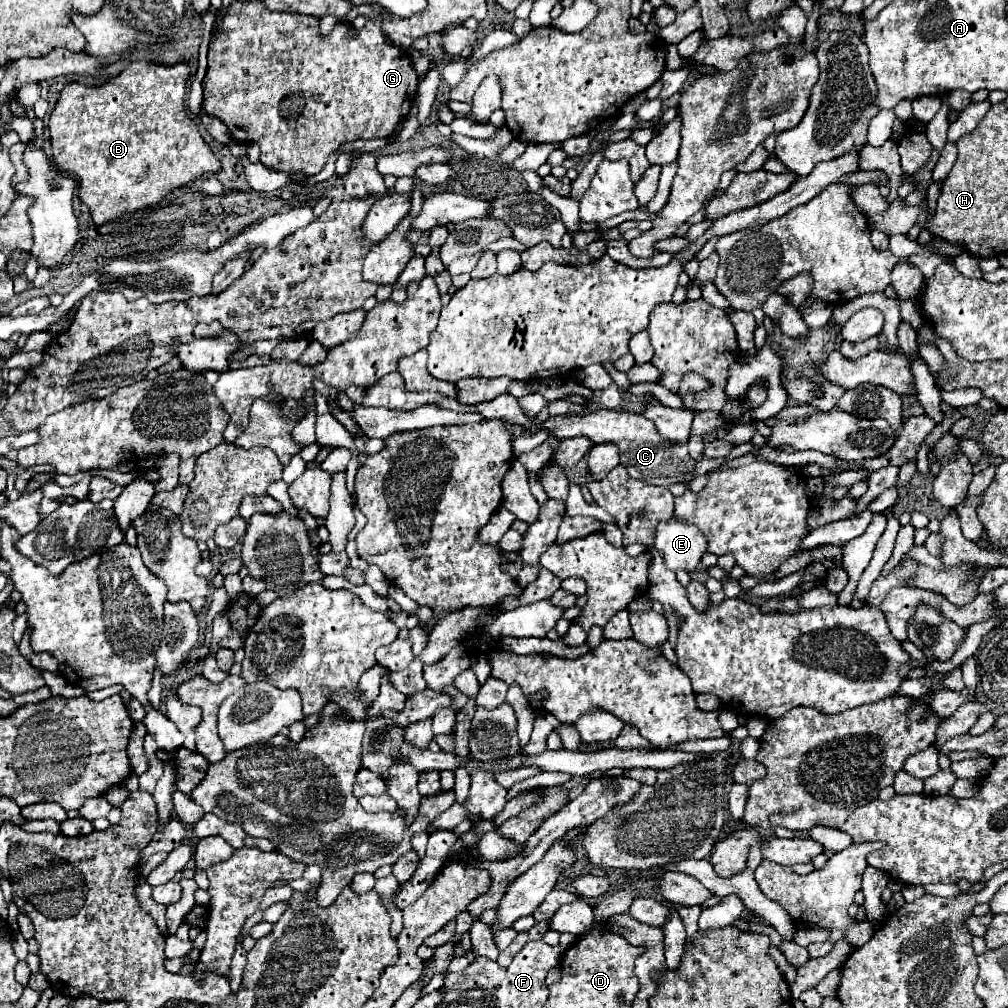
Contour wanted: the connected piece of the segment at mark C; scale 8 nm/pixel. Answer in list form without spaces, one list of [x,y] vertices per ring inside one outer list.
[[[597,410],[587,416],[551,416],[541,428],[553,430],[553,436],[565,440],[569,436],[585,436],[593,444],[613,444],[619,448],[621,464],[633,478],[641,478],[649,484],[669,486],[673,482],[689,484],[693,478],[695,460],[689,456],[685,444],[669,444],[655,434],[653,422],[635,412],[617,412],[617,410]]]

